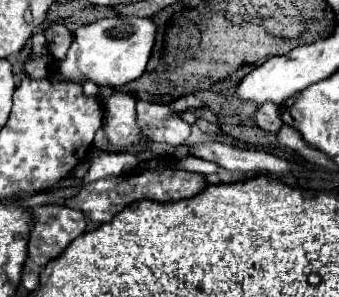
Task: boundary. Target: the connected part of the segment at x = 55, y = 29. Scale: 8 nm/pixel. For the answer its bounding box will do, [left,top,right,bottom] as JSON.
[44,23,72,61]

